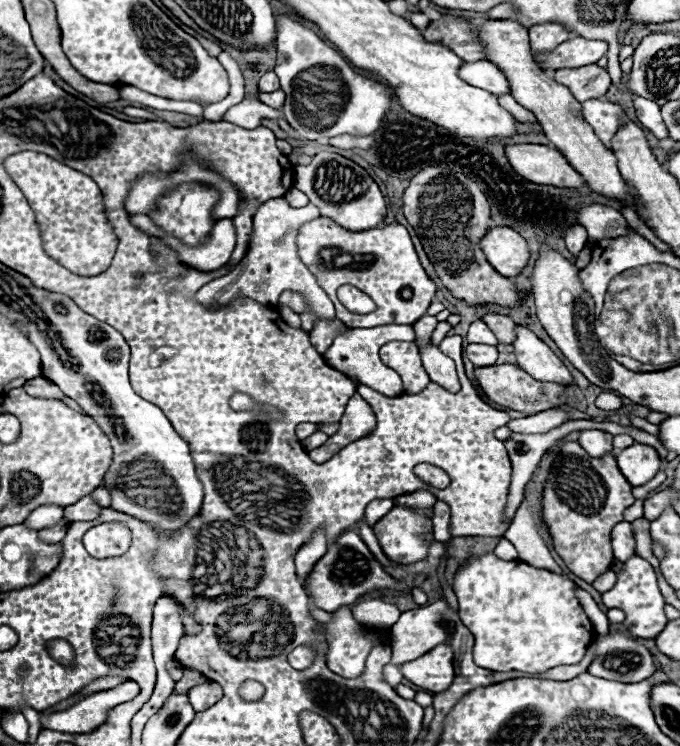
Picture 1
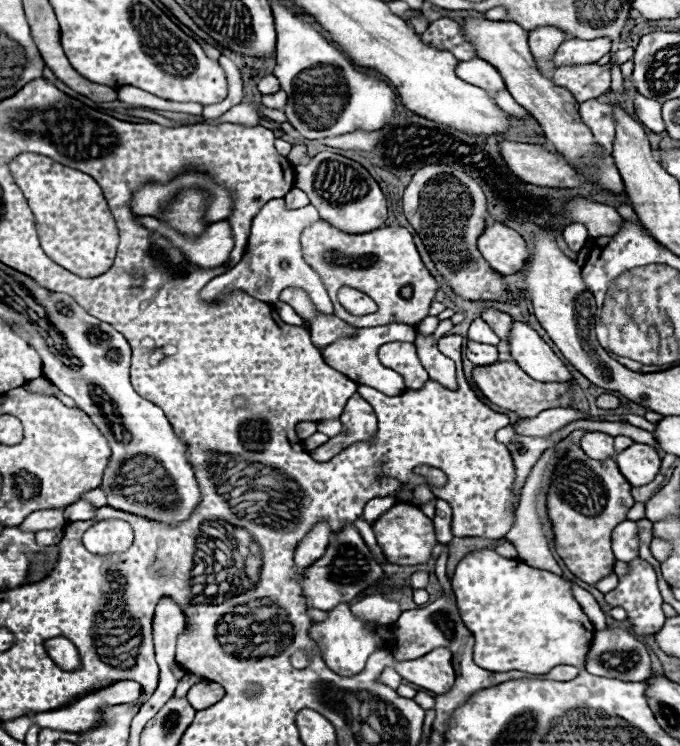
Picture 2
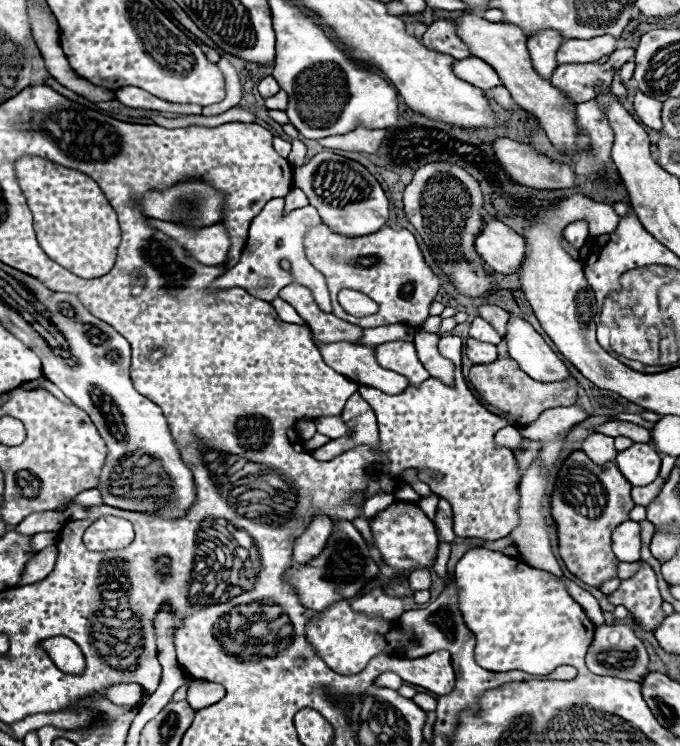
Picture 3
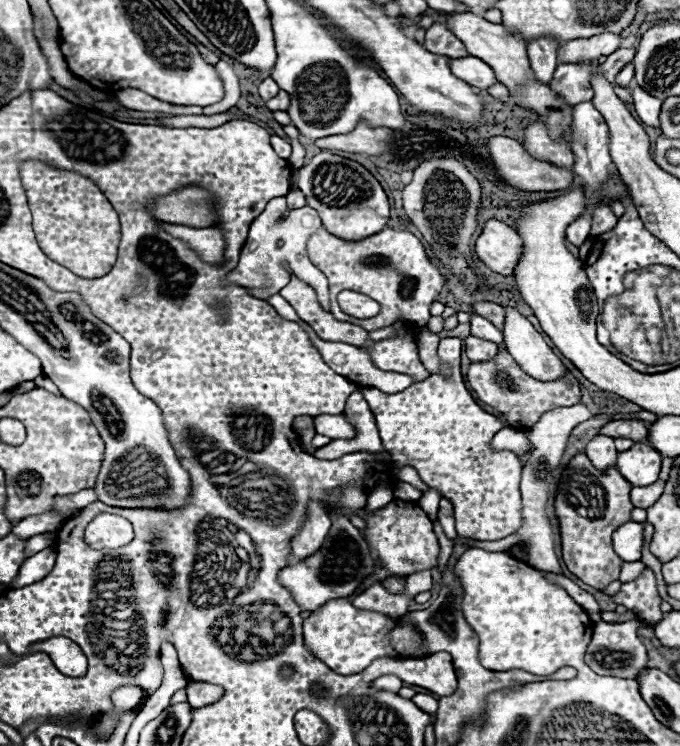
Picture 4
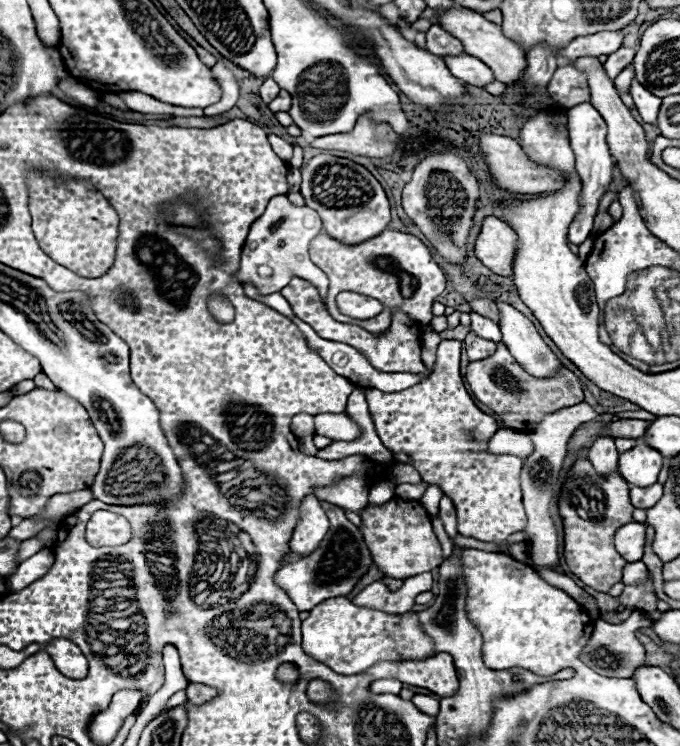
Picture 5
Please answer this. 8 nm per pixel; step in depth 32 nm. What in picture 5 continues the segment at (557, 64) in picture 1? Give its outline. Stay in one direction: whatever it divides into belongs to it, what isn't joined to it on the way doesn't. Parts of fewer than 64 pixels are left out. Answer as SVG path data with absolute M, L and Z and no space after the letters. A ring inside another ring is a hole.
M612 30L612 32L596 32L596 34L588 34L588 36L578 36L560 52L560 56L568 58L568 60L576 60L582 56L602 56L602 54L608 56L622 46L624 36L626 36L626 30Z

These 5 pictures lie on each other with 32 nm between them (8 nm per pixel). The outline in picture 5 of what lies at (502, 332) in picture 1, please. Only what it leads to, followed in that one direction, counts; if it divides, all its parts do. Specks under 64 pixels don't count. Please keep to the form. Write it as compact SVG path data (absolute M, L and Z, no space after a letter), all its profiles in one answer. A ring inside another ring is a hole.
M474 298L474 300L470 300L468 302L470 304L470 308L474 310L474 312L480 312L482 316L488 316L488 318L492 318L492 320L500 320L500 316L498 316L498 308L496 308L496 304L492 302L492 300L488 300L488 298Z

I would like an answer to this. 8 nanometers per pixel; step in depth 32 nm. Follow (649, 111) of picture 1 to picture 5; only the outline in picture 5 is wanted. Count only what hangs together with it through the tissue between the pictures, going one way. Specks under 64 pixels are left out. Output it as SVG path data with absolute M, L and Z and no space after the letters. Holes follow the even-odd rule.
M632 80L630 96L634 98L636 110L640 112L642 120L648 122L648 124L656 124L656 116L658 116L658 108L660 108L660 104L662 104L662 98L652 96L638 80Z

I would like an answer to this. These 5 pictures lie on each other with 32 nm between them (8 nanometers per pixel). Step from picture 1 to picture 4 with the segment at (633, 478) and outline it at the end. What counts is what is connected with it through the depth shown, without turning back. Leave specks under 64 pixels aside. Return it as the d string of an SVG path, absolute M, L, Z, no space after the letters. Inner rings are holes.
M638 442L634 446L628 452L618 454L618 470L630 484L650 486L658 480L662 456L646 442Z

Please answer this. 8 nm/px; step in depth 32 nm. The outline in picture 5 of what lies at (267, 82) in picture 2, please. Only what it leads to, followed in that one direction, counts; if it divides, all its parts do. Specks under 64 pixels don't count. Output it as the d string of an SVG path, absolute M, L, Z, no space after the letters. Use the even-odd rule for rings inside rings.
M266 78L264 84L262 84L262 88L260 88L260 96L262 96L262 100L268 104L270 100L274 100L274 98L278 96L278 92L280 92L278 84L276 84L272 78Z

